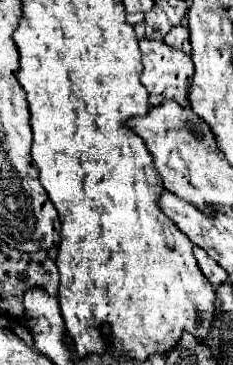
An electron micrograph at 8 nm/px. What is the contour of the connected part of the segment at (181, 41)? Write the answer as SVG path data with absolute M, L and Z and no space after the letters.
M171 30L165 36L165 44L183 50L185 54L191 54L191 44L189 44L189 30Z

